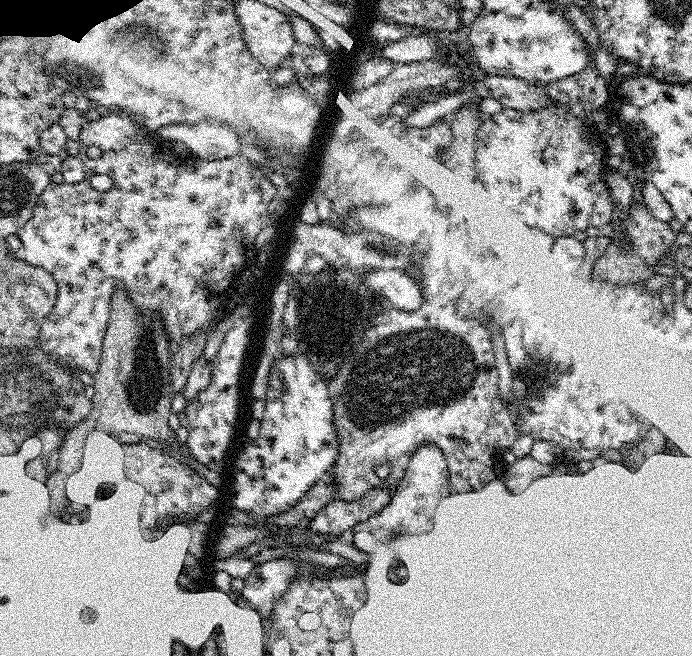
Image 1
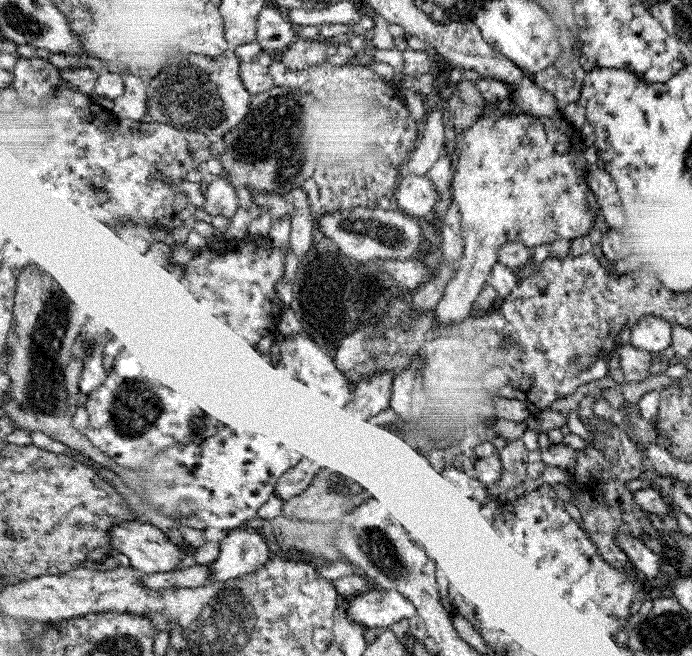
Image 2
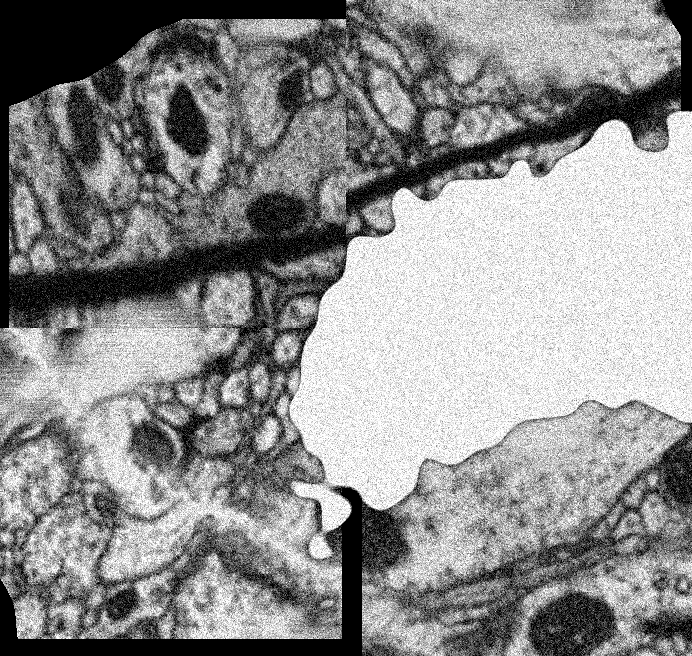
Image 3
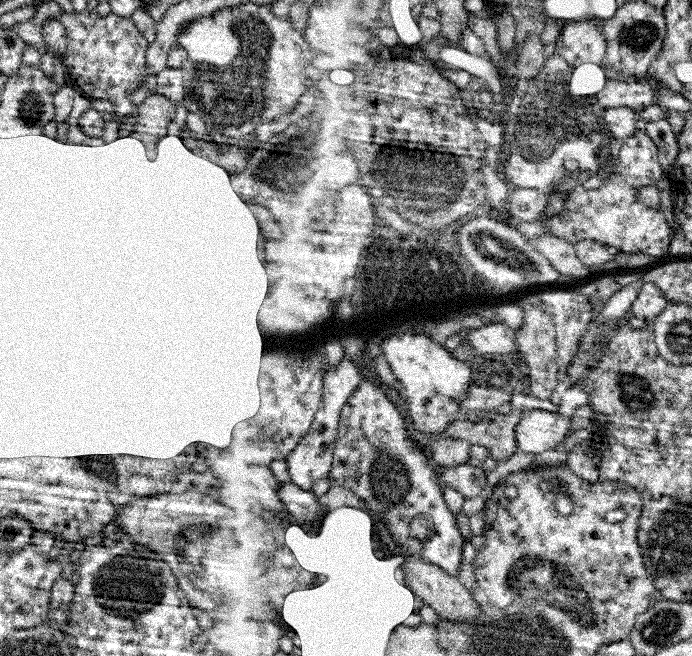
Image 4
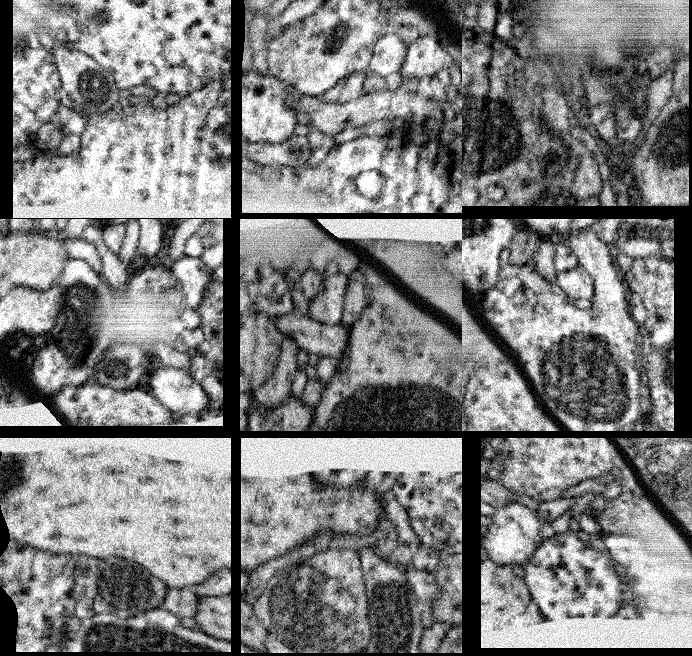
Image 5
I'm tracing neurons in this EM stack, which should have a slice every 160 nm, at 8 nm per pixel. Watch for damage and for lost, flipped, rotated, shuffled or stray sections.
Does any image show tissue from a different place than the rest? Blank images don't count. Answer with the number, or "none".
3

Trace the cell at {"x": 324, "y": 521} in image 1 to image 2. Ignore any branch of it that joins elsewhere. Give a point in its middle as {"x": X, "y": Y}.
{"x": 341, "y": 486}

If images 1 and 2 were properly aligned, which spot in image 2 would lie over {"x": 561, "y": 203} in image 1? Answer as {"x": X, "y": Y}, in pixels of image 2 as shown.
{"x": 527, "y": 210}

